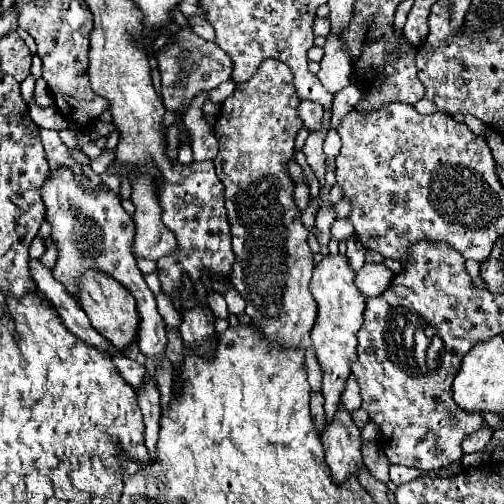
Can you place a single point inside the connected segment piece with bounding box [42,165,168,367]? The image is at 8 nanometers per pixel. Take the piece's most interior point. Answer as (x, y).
(91, 230)

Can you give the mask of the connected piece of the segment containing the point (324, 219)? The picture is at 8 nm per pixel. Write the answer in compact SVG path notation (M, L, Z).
M322 207L316 215L316 237L320 243L320 253L328 255L328 243L330 243L330 225L334 223L336 213L332 207Z

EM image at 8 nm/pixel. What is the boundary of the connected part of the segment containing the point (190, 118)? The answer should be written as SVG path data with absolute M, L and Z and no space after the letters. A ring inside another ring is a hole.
M200 93L192 101L192 105L186 109L186 113L182 115L184 127L188 127L188 131L190 131L194 161L214 159L218 153L218 139L216 139L214 127L206 121L206 115L200 109L204 101L206 101L206 93Z

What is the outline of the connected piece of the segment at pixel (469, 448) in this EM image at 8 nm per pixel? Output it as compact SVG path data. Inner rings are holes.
M480 429L480 431L472 433L472 435L468 435L468 439L464 439L464 443L462 443L462 451L464 451L464 453L484 451L486 445L490 443L490 439L492 439L490 429Z

